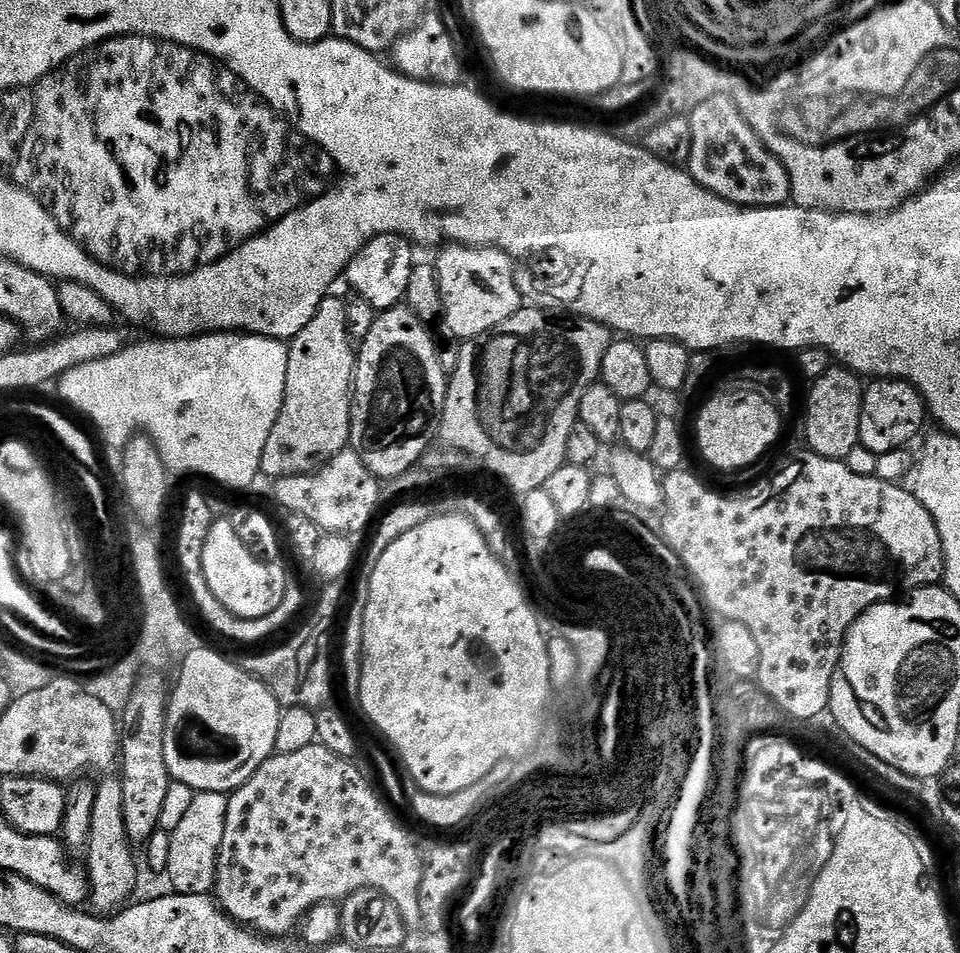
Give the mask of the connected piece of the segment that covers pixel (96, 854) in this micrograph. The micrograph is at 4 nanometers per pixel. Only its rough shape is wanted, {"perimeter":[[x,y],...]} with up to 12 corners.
{"perimeter":[[119,775],[96,784],[86,871],[90,904],[133,899],[136,860]]}

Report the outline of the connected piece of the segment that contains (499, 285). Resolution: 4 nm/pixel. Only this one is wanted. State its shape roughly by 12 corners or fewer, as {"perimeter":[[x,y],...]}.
{"perimeter":[[441,247],[442,324],[457,341],[521,308],[514,261],[497,248]]}

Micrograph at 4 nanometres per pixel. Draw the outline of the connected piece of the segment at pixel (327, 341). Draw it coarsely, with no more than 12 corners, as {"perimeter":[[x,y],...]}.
{"perimeter":[[344,300],[288,344],[260,471],[317,472],[349,447],[356,375]]}

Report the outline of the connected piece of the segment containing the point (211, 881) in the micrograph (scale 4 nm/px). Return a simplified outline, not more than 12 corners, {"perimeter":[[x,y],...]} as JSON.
{"perimeter":[[197,792],[172,833],[175,895],[209,895],[228,796]]}

